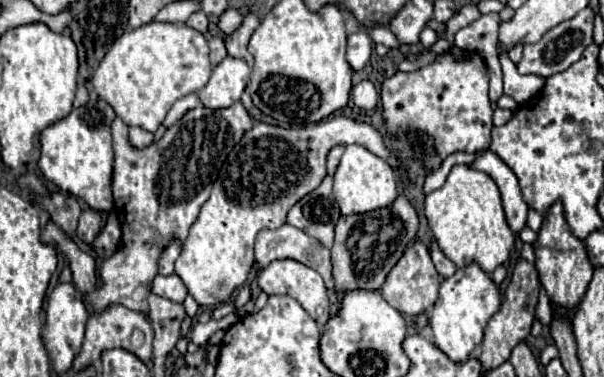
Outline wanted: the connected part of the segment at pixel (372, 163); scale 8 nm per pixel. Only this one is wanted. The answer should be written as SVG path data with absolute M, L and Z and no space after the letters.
M347 145L345 153L341 157L341 163L335 171L335 199L341 207L341 215L353 215L353 213L367 213L373 209L387 207L397 197L397 181L393 169L375 153L361 145Z

